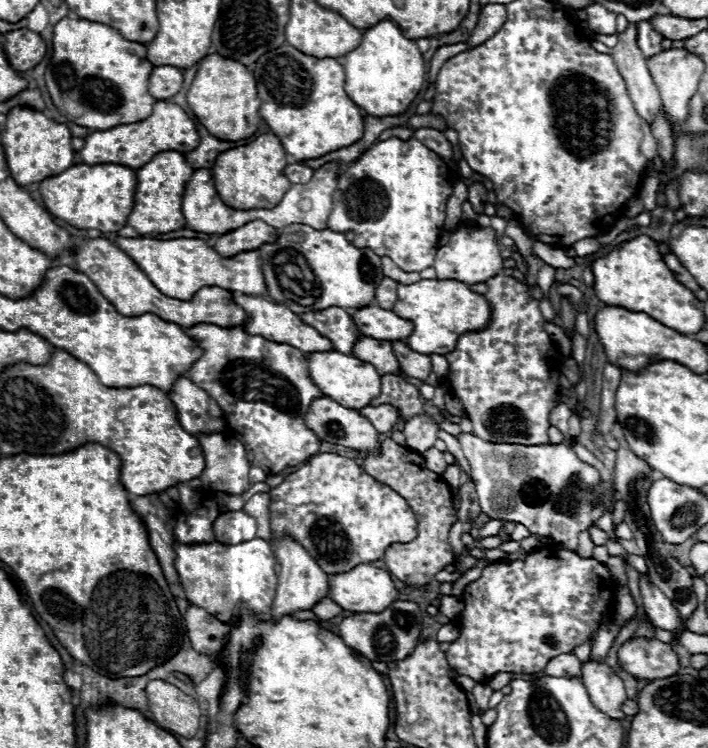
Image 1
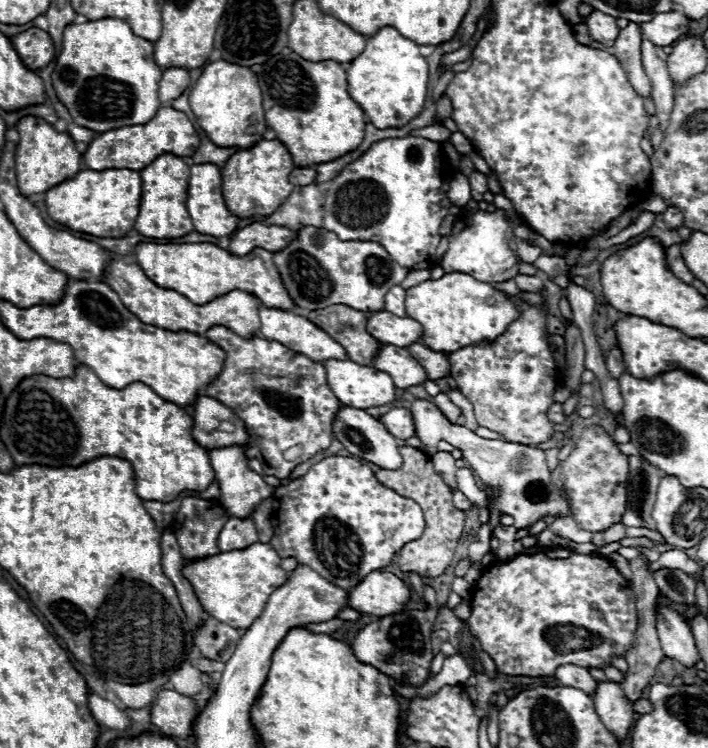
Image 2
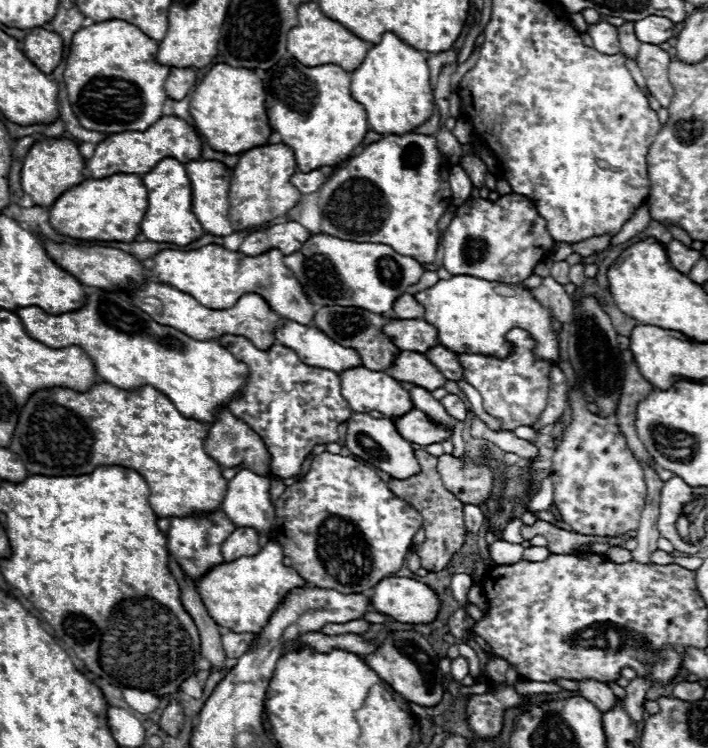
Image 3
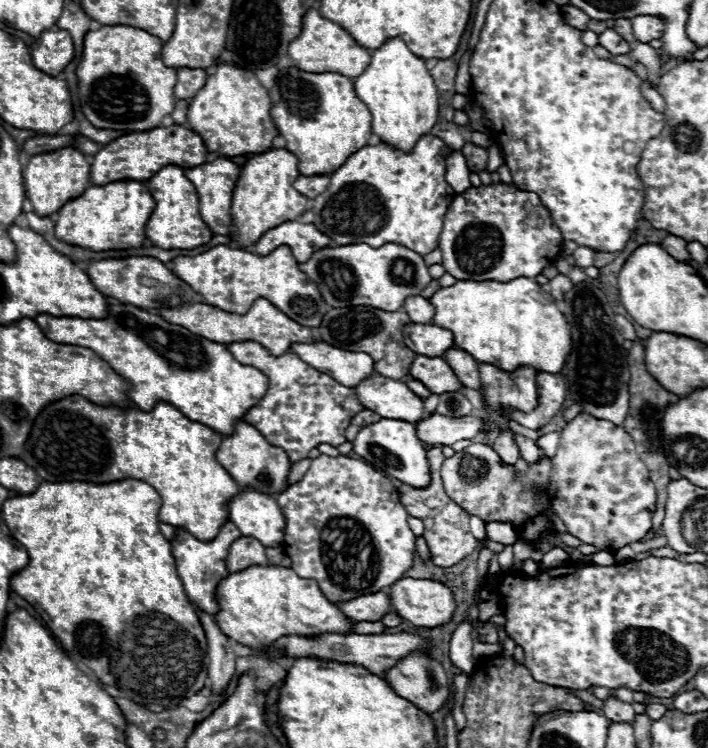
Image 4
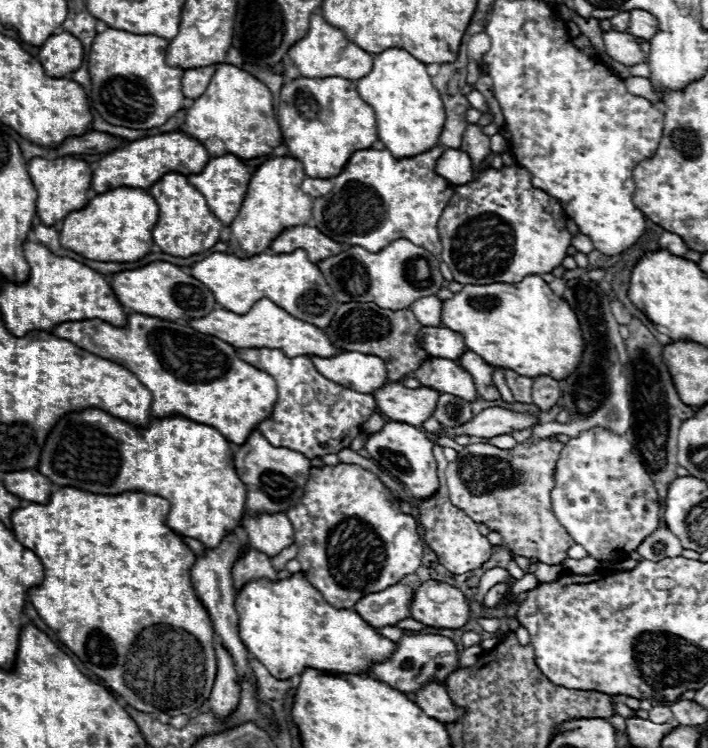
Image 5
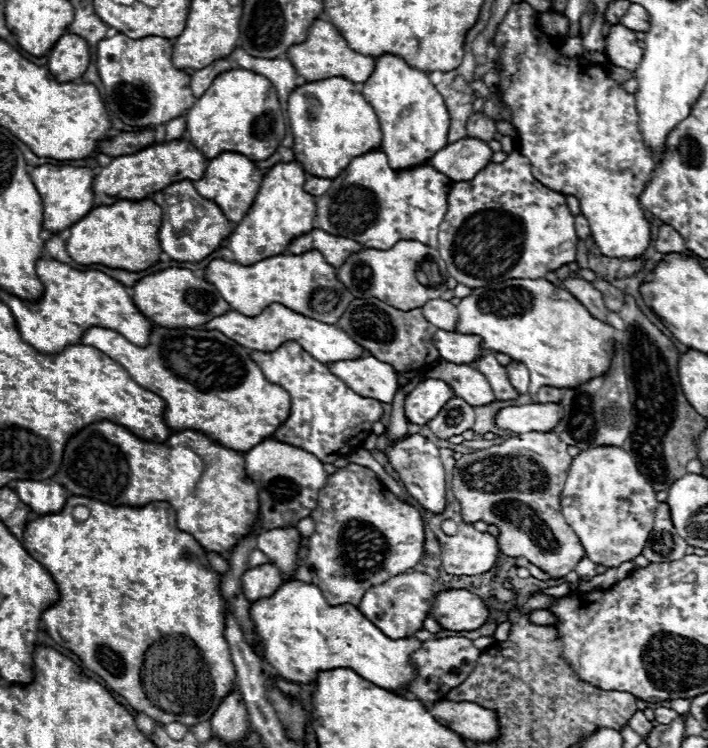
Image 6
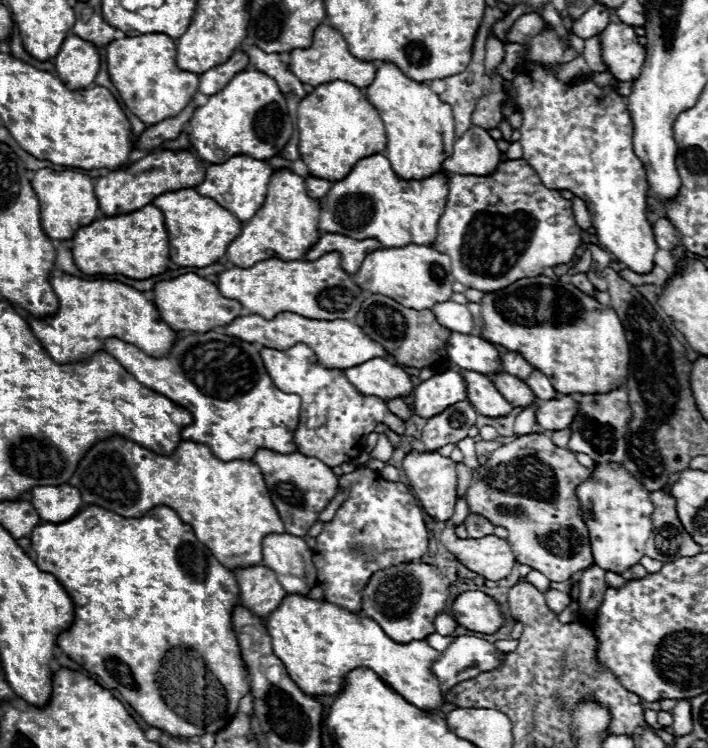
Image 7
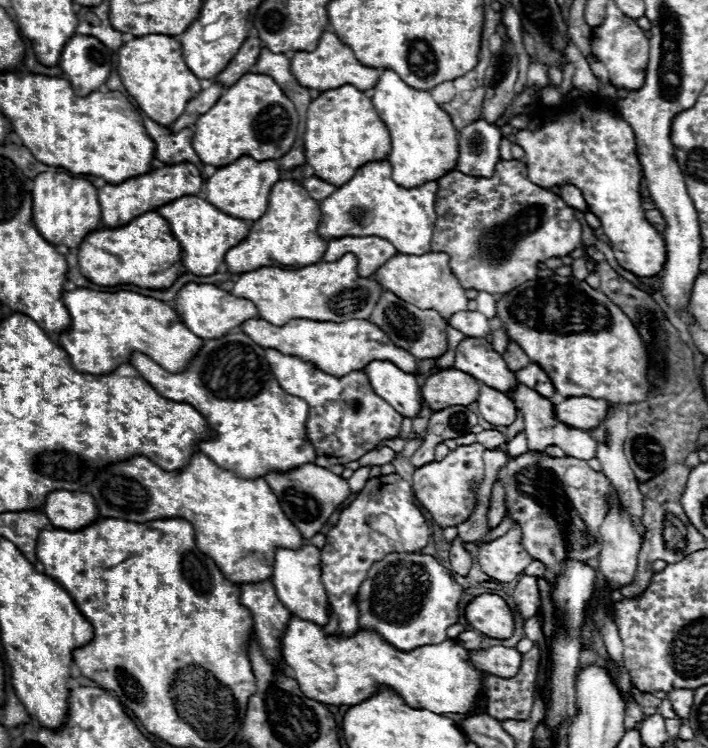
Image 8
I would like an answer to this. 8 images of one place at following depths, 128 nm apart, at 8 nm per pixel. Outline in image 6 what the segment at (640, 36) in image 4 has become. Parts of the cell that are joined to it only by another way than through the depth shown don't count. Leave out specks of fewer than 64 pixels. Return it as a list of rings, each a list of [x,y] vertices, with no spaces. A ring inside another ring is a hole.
[[[630,4],[628,12],[624,14],[624,18],[620,20],[624,26],[628,26],[634,32],[648,32],[650,22],[648,22],[648,14],[640,4]]]

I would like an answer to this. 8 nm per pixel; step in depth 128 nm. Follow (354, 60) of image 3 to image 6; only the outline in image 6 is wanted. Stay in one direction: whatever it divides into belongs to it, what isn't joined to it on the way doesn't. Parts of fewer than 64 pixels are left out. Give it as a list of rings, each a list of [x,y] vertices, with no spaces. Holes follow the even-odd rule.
[[[314,20],[312,26],[310,26],[306,42],[294,44],[286,54],[292,62],[292,66],[296,68],[296,72],[302,78],[306,78],[308,82],[326,80],[326,78],[332,78],[332,76],[342,76],[350,82],[366,82],[372,76],[374,64],[376,64],[374,58],[362,56],[362,54],[350,50],[346,40],[342,38],[342,34],[336,30],[336,26],[332,26],[326,20]]]

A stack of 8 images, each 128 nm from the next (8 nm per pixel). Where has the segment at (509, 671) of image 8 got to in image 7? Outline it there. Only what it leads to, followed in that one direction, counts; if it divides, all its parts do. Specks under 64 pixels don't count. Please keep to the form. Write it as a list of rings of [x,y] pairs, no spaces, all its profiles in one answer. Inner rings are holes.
[[[458,636],[458,640],[444,650],[444,656],[434,662],[432,672],[442,682],[442,692],[448,692],[458,682],[474,678],[484,670],[496,670],[502,664],[504,652],[494,644],[474,636]]]

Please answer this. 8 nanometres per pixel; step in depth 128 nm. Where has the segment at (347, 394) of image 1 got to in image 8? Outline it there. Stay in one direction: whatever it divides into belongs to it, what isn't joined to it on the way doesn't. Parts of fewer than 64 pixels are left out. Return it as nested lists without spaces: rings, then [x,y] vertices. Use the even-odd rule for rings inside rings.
[[[448,368],[432,374],[422,386],[422,398],[432,410],[444,410],[448,406],[470,406],[476,402],[480,382],[462,370]]]

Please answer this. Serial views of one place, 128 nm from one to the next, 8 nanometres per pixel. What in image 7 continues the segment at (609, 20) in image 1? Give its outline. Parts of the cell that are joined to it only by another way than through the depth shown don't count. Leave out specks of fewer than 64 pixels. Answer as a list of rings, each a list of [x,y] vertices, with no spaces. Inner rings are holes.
[[[610,10],[610,22],[608,26],[600,32],[602,40],[602,60],[606,62],[608,66],[608,72],[620,80],[620,82],[632,82],[640,76],[640,68],[642,68],[642,62],[646,58],[646,48],[638,42],[638,34],[634,30],[634,26],[628,26],[624,24],[618,16],[616,16],[616,10]]]

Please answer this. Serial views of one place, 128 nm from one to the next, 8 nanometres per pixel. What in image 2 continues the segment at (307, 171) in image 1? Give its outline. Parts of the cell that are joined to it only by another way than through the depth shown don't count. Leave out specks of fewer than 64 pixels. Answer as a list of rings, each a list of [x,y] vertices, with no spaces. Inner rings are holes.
[[[294,168],[290,172],[290,182],[294,186],[308,186],[308,184],[314,184],[314,180],[316,180],[314,168]]]

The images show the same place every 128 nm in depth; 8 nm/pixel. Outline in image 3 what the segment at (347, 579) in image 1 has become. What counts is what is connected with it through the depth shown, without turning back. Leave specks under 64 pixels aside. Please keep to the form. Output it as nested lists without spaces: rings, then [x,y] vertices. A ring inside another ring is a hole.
[[[390,576],[372,590],[372,608],[404,624],[430,624],[440,610],[438,594],[414,578]]]

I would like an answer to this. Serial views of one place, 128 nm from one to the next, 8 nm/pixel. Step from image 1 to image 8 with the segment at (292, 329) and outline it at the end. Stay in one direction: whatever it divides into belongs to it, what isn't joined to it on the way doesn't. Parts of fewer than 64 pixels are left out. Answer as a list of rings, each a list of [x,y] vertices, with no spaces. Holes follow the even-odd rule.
[[[372,362],[364,368],[372,390],[380,394],[388,404],[394,406],[396,412],[406,418],[416,418],[422,410],[422,392],[414,374],[408,374],[394,366],[392,362]]]

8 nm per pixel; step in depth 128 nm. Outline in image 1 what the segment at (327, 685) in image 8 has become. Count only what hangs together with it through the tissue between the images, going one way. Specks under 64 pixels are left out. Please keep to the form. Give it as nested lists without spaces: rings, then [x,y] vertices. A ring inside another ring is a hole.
[[[262,538],[234,546],[224,546],[220,542],[184,546],[176,542],[174,550],[176,572],[182,580],[186,598],[194,606],[208,610],[208,614],[220,618],[220,622],[230,622],[234,616],[240,616],[244,608],[254,616],[264,616],[270,612],[278,582],[278,576],[274,572],[276,556],[270,542]]]

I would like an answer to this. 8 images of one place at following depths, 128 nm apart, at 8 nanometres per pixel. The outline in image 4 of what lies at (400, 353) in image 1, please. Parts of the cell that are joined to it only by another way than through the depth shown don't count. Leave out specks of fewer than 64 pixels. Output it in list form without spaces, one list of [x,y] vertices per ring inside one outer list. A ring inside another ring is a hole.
[[[452,348],[442,358],[450,364],[450,368],[454,370],[454,374],[460,378],[460,382],[466,388],[472,388],[472,390],[480,390],[482,388],[480,374],[478,374],[478,362],[468,352]]]

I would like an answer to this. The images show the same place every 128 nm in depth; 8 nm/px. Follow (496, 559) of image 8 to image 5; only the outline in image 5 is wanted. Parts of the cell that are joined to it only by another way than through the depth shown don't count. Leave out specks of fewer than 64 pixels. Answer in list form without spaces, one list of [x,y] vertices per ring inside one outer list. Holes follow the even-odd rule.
[[[434,446],[434,458],[438,462],[438,478],[440,478],[440,488],[438,492],[420,502],[420,522],[424,526],[424,542],[436,552],[438,562],[452,574],[466,574],[476,568],[480,568],[490,556],[492,556],[492,544],[488,542],[486,536],[478,532],[478,524],[470,520],[460,508],[450,504],[448,498],[448,488],[446,488],[446,478],[444,470],[448,460],[442,454],[442,446]]]

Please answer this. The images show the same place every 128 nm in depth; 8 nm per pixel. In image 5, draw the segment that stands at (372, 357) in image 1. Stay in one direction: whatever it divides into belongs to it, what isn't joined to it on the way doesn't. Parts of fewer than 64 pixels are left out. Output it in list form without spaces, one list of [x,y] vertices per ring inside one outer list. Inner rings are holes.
[[[428,358],[416,372],[412,372],[412,376],[422,386],[430,386],[440,392],[460,396],[468,402],[480,398],[472,376],[460,364],[446,358]]]

